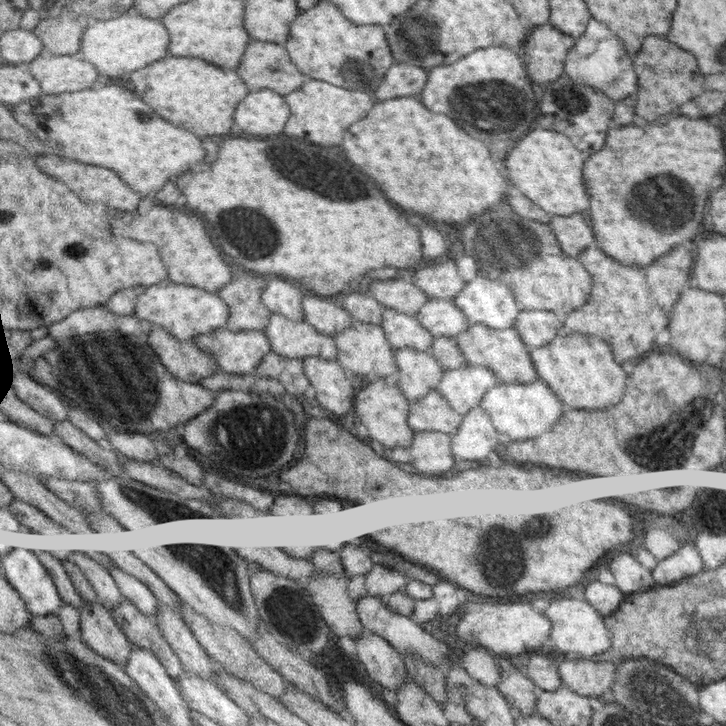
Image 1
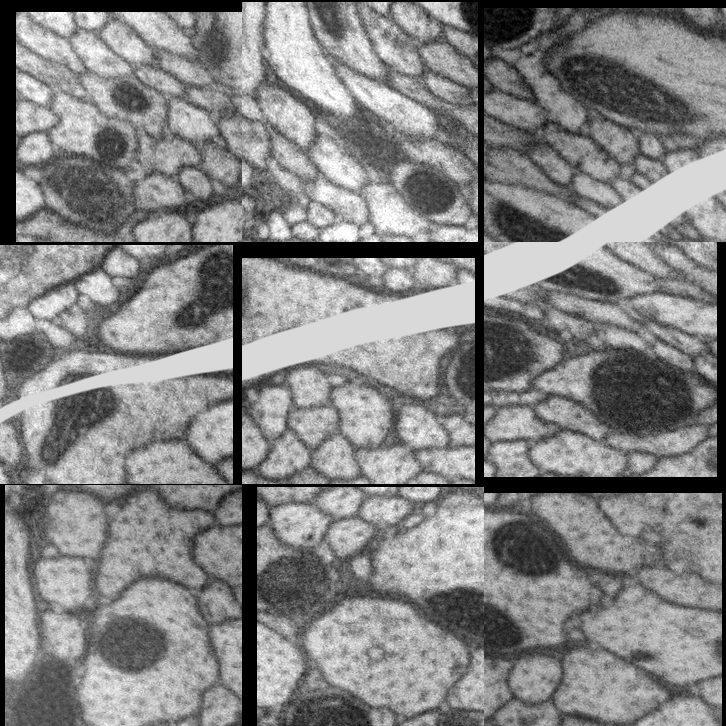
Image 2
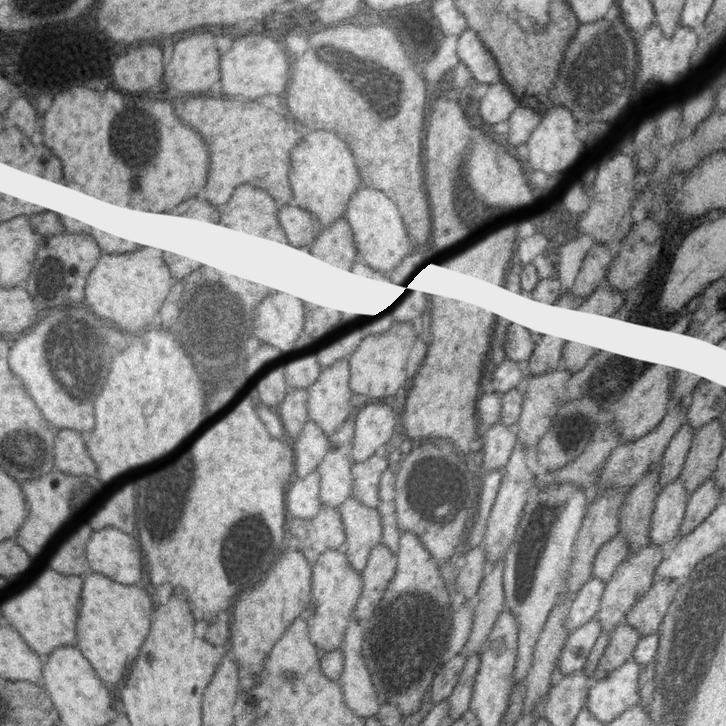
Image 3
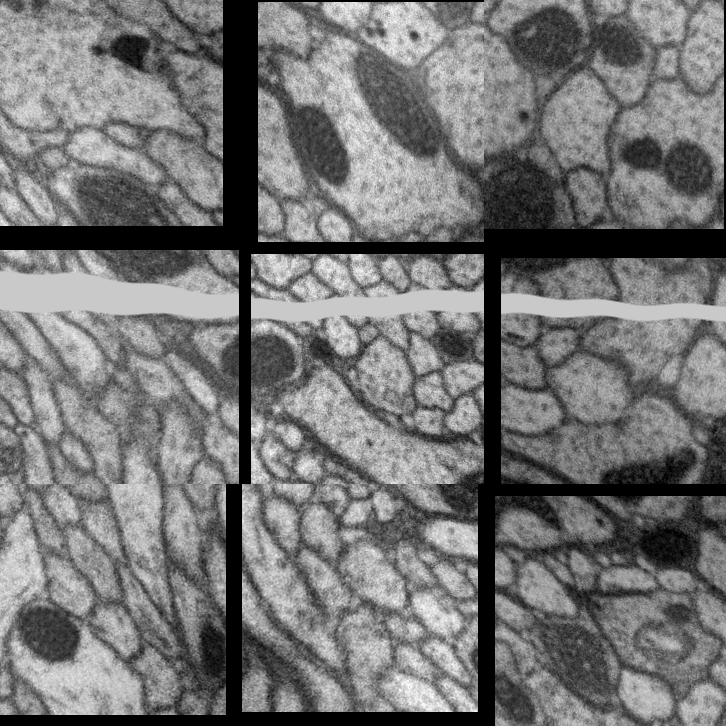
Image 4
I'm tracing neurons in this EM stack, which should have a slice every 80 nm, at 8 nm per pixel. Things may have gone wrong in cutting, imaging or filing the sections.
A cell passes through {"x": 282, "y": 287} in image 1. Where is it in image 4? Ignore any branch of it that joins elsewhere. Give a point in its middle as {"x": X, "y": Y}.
{"x": 333, "y": 226}

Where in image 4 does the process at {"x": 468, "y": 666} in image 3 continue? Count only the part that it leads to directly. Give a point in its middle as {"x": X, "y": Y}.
{"x": 9, "y": 200}

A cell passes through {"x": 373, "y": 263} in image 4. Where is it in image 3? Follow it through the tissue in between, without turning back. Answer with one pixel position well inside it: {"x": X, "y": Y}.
{"x": 310, "y": 451}

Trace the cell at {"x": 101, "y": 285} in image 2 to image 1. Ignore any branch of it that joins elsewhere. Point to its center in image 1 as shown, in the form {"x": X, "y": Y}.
{"x": 629, "y": 574}

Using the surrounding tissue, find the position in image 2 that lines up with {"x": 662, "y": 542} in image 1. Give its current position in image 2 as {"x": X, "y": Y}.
{"x": 73, "y": 323}

